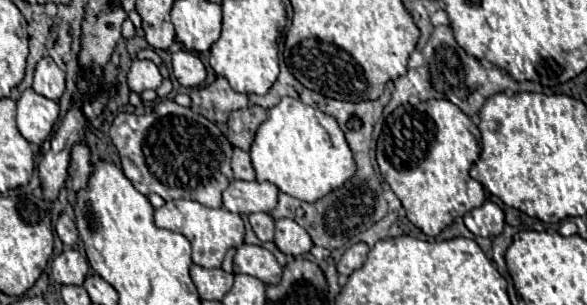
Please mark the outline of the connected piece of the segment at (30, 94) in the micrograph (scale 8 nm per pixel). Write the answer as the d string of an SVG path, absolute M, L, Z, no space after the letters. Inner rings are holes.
M32 88L24 90L18 100L18 132L36 146L50 136L58 120L58 104L36 94Z

